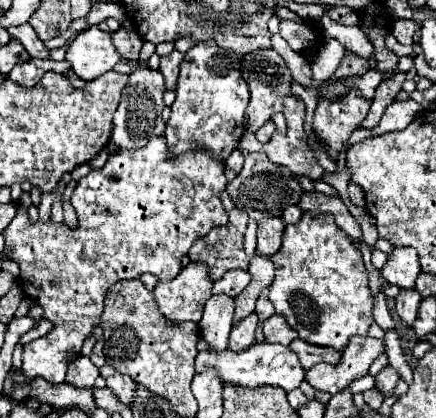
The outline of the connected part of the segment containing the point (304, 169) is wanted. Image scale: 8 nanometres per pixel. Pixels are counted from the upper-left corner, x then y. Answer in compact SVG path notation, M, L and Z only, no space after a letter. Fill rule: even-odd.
M288 95L288 97L284 99L284 117L286 117L286 123L288 123L288 133L286 133L286 135L282 135L282 133L276 131L276 133L270 137L268 143L260 143L260 141L248 139L248 135L244 135L242 141L240 141L240 149L260 151L260 153L264 153L270 161L288 167L288 169L290 169L292 173L296 173L296 175L304 175L304 177L308 177L308 179L312 179L312 181L320 179L320 177L324 175L324 169L320 169L320 165L316 163L314 153L312 153L312 149L308 147L306 135L304 135L304 103L298 101L294 95Z

